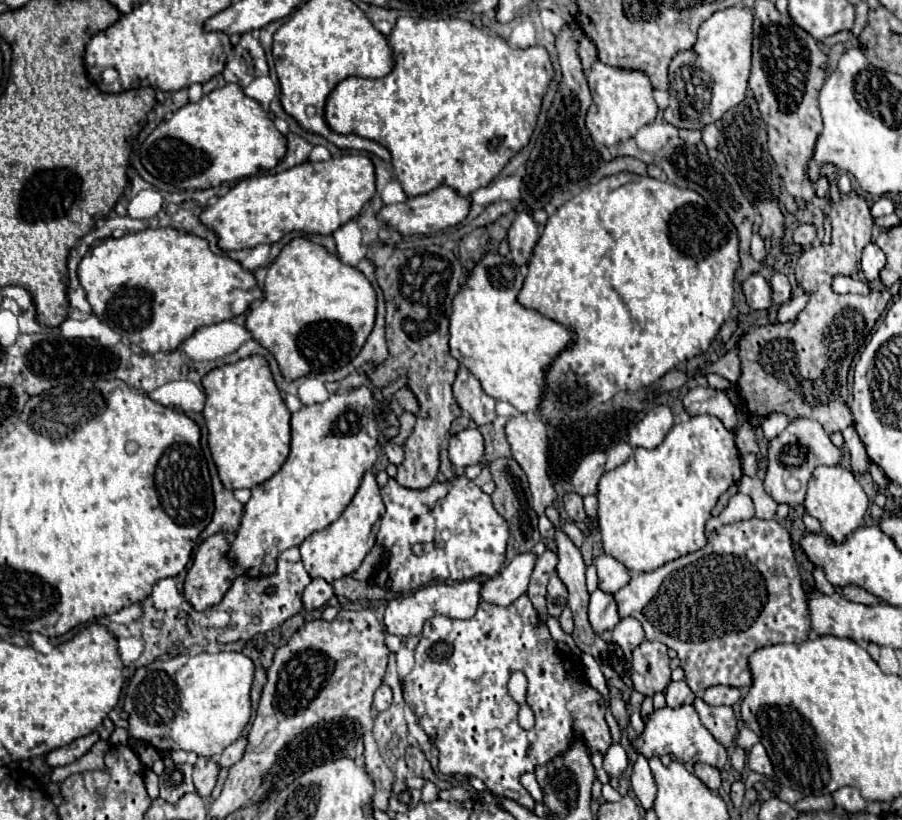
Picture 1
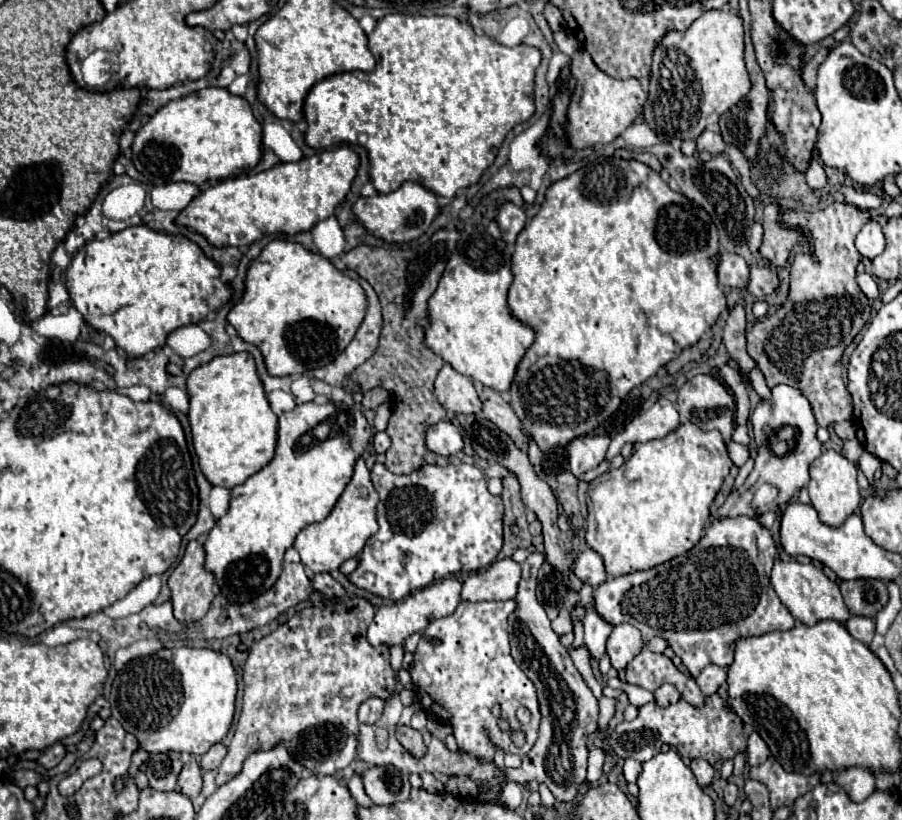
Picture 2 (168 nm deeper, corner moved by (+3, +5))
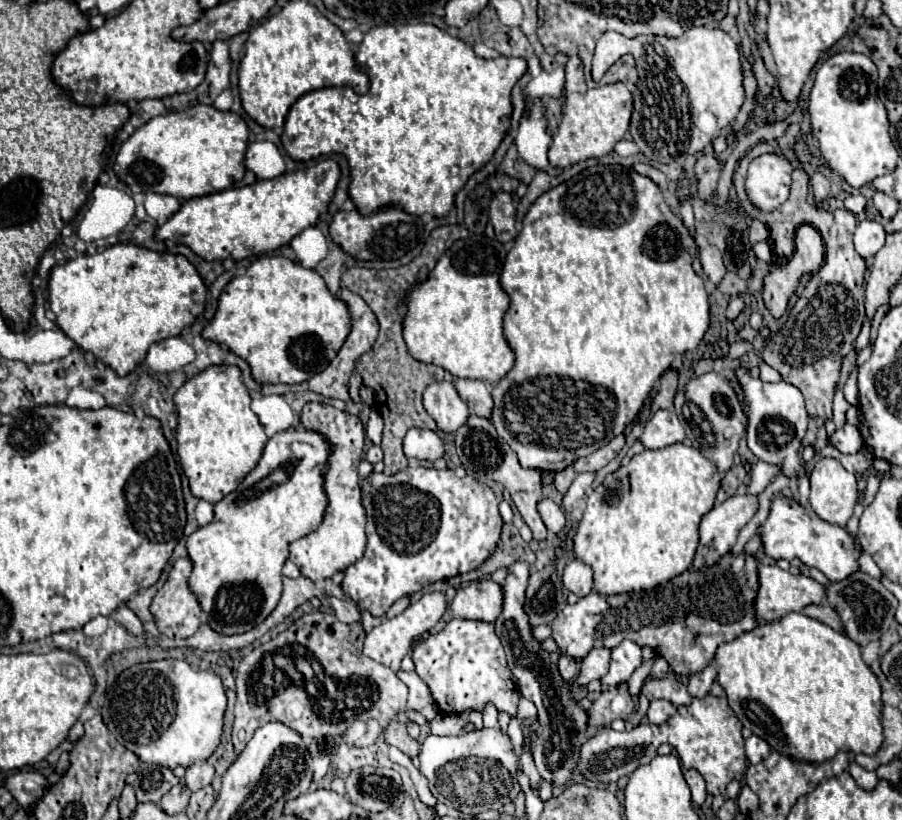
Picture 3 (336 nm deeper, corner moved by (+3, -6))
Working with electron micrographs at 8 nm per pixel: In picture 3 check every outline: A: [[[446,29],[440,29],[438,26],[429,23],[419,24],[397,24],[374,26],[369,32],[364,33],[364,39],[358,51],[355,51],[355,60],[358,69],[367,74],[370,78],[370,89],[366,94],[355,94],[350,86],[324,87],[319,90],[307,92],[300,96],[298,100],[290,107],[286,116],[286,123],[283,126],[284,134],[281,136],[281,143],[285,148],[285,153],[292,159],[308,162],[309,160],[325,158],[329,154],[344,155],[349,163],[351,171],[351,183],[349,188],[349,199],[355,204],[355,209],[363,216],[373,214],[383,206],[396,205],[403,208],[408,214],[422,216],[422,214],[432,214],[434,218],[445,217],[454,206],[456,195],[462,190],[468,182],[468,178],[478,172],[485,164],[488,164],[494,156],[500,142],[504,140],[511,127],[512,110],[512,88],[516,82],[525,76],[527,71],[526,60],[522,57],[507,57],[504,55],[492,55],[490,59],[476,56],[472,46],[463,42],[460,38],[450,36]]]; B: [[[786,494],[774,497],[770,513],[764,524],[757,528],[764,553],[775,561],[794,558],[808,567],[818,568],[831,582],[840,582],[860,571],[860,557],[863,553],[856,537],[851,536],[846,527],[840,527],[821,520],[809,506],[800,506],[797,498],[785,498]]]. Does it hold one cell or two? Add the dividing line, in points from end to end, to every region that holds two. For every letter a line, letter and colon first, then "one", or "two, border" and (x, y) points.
A: one
B: one

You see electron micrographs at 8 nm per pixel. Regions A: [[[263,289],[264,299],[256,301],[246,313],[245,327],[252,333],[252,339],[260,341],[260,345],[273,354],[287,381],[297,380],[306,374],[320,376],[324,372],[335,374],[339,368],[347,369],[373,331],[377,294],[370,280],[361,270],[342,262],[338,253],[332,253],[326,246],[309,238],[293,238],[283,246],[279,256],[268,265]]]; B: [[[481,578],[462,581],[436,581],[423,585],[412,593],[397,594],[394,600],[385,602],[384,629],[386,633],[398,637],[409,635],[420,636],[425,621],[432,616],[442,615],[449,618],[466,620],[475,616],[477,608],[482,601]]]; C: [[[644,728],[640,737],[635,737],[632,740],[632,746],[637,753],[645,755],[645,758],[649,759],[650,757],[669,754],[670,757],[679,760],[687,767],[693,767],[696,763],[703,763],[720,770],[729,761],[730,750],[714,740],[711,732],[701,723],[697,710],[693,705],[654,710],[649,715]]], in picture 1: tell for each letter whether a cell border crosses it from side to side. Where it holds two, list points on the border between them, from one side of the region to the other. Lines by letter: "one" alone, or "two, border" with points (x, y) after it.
A: one
B: one
C: one

